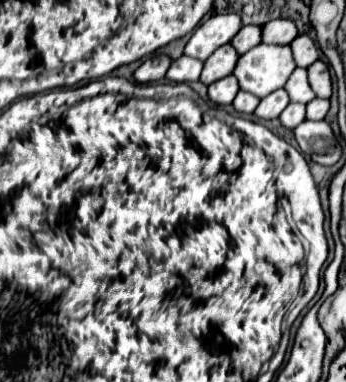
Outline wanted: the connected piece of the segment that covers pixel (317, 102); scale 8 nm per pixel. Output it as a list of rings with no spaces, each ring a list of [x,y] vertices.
[[[315,98],[307,104],[307,118],[309,120],[323,120],[325,114],[329,110],[329,100],[321,100],[321,98]]]

